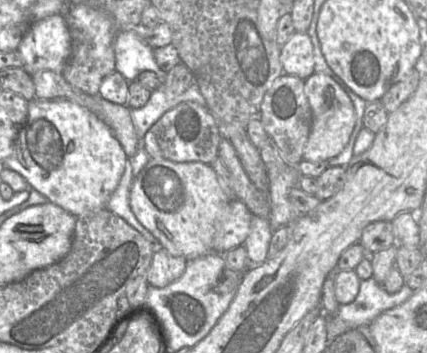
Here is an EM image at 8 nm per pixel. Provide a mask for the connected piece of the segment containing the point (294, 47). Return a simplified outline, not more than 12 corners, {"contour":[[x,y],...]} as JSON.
{"contour":[[294,32],[281,46],[283,73],[307,79],[314,73],[313,45]]}

